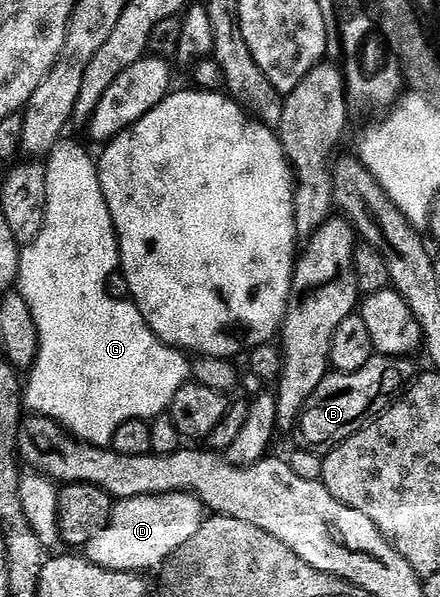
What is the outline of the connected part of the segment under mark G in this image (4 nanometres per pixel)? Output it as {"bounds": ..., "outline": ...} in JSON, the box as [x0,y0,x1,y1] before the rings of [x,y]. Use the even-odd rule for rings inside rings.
{"bounds":[18,140,190,448],"outline":[[[61,140],[57,142],[56,147],[49,150],[46,155],[46,165],[48,167],[46,174],[46,196],[48,197],[46,220],[38,240],[34,240],[29,246],[23,247],[20,251],[18,293],[24,297],[26,304],[30,304],[30,312],[34,312],[34,324],[38,324],[38,332],[40,333],[40,351],[26,378],[26,406],[27,409],[28,406],[32,409],[31,413],[33,415],[51,418],[57,425],[64,427],[73,438],[78,438],[81,442],[88,443],[89,446],[108,448],[111,447],[112,437],[118,432],[118,428],[122,428],[122,424],[126,424],[126,420],[131,418],[153,420],[171,407],[174,392],[178,392],[178,388],[182,388],[184,383],[189,381],[190,362],[177,347],[167,346],[156,333],[148,329],[142,312],[135,304],[125,304],[109,296],[106,283],[110,275],[117,273],[120,265],[120,241],[116,239],[116,229],[112,223],[110,208],[104,199],[97,163],[94,158],[88,155],[86,147],[68,141]]]}

